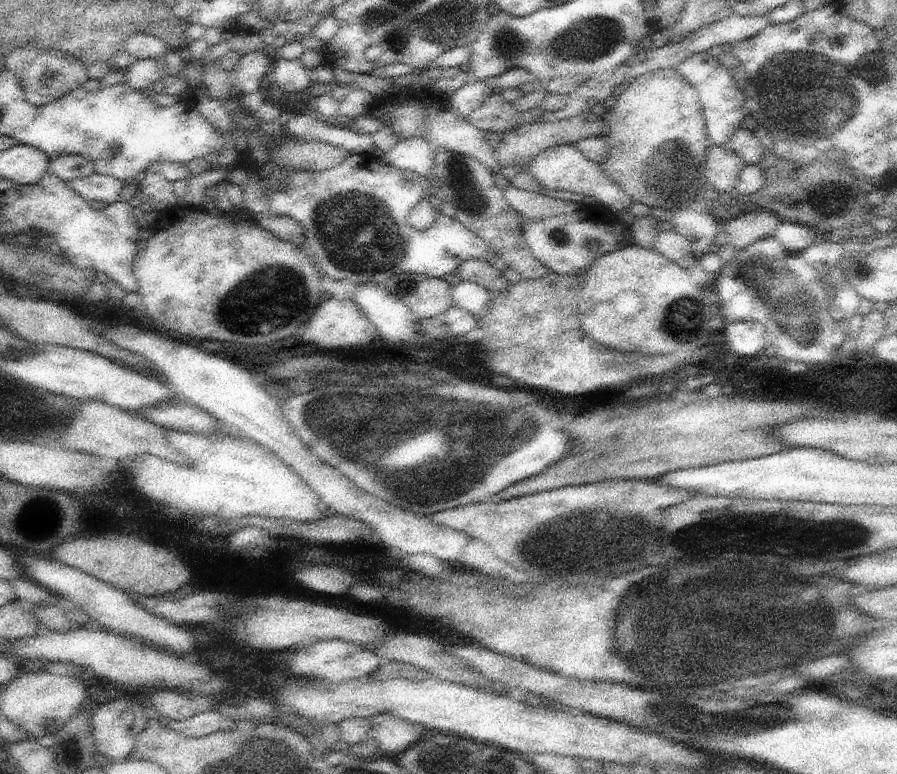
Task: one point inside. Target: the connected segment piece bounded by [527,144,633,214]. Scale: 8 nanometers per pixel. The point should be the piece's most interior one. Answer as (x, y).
(563, 167)

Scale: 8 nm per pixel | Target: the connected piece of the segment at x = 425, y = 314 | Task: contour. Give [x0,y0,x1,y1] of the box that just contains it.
[383,274,455,320]

